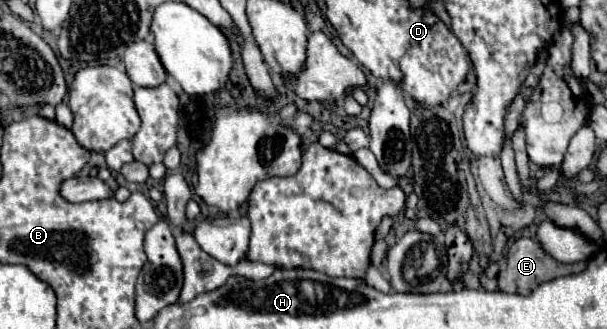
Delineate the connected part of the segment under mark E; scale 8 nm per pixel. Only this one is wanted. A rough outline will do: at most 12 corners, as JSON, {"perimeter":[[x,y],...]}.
{"perimeter":[[516,239],[498,273],[504,293],[530,295],[540,283],[582,273],[536,239]]}

